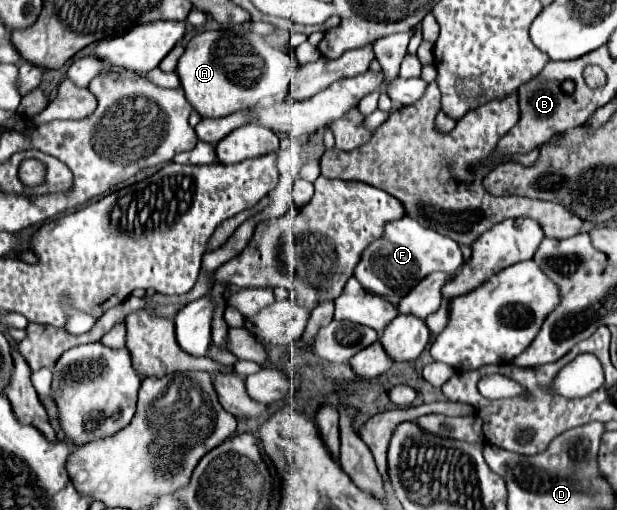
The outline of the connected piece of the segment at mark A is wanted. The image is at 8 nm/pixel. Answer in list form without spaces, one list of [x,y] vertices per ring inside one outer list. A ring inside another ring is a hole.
[[[228,28],[196,34],[178,60],[176,74],[188,102],[202,118],[222,118],[238,110],[252,108],[264,98],[282,98],[286,92],[284,86],[292,76],[292,60],[286,50],[272,48],[264,36],[252,34],[250,30],[236,32]],[[276,72],[282,72],[284,76]],[[276,80],[282,80],[282,92],[276,88]]]

